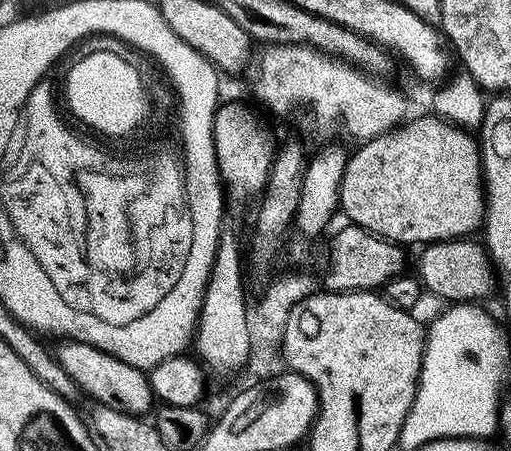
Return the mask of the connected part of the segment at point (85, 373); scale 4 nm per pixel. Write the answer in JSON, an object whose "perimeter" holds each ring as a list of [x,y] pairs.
{"perimeter":[[[64,339],[59,344],[60,346],[54,349],[55,359],[62,367],[62,371],[66,371],[70,379],[74,379],[74,383],[85,398],[93,397],[91,400],[95,404],[120,409],[124,413],[133,415],[144,415],[148,408],[149,410],[153,408],[154,394],[145,370],[128,365],[122,359],[88,343]]]}

